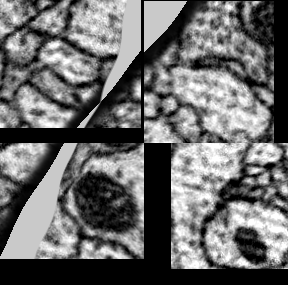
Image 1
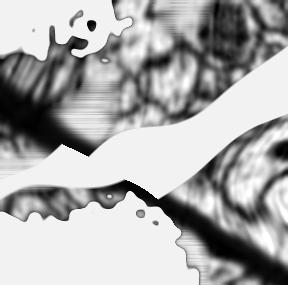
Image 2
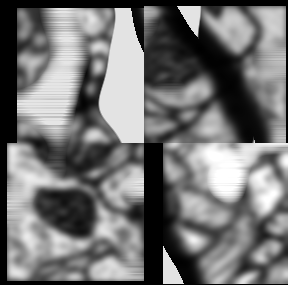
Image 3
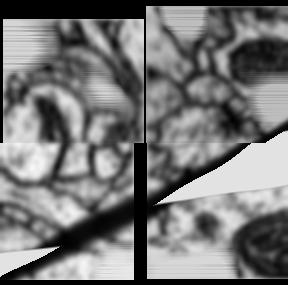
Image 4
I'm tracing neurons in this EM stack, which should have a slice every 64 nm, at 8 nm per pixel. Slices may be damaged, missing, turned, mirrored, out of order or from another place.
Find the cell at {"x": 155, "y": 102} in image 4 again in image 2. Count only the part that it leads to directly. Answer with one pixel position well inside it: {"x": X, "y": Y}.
{"x": 125, "y": 100}

